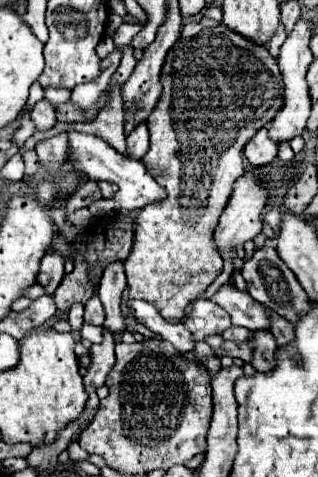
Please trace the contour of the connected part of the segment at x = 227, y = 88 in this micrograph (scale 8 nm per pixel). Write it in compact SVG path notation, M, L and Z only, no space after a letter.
M219 25L213 29L205 27L193 39L179 39L169 49L161 69L161 85L161 99L147 117L151 147L143 163L169 195L165 201L151 203L137 211L135 243L131 255L125 259L125 275L129 301L149 301L165 319L181 323L185 307L201 297L223 271L223 259L213 247L213 231L229 201L233 183L245 173L245 143L265 127L283 105L283 81L277 61L269 55L267 47L259 47L229 31L225 25Z

